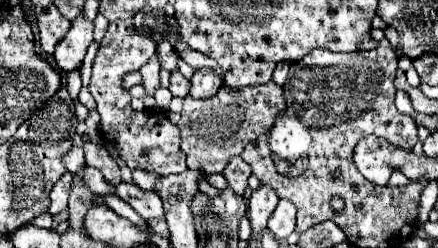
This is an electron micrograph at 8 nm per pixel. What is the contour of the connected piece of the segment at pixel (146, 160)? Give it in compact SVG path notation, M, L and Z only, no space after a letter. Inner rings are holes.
M110 22L92 64L92 80L88 84L88 90L98 104L98 114L102 118L102 136L118 148L120 158L132 170L142 168L158 176L170 176L186 170L186 158L180 150L178 126L170 124L168 118L164 118L160 112L134 112L130 108L128 90L122 87L122 79L127 73L139 71L154 56L156 42L152 40L151 32L136 30L132 22Z

